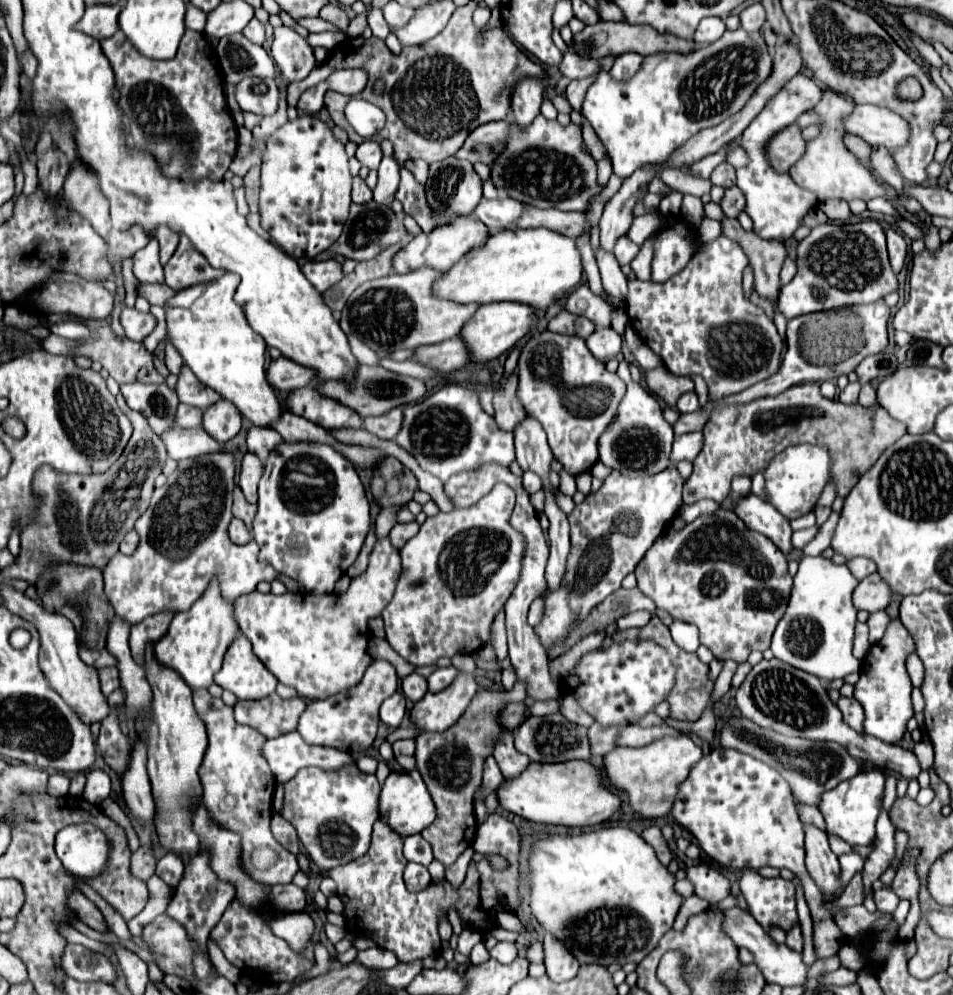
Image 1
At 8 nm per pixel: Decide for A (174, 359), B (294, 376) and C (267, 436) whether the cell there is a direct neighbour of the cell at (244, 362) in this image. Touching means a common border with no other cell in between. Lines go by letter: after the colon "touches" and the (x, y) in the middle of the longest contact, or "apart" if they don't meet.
A: touches (176, 350)
B: touches (267, 378)
C: touches (259, 425)

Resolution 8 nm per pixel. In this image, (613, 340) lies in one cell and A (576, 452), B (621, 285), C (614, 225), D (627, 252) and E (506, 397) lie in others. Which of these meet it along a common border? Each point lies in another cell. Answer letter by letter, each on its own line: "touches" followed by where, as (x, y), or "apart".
A: touches (592, 353)
B: apart
C: apart
D: apart
E: apart

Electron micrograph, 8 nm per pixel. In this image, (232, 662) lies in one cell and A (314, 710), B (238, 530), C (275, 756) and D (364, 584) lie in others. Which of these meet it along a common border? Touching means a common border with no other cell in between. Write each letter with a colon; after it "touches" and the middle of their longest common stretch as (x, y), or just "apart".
A: apart
B: apart
C: apart
D: touches (258, 657)

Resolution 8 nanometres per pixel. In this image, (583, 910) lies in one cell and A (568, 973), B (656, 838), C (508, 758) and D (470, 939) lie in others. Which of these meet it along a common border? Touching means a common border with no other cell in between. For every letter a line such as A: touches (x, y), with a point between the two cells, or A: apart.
A: touches (564, 946)
B: touches (656, 855)
C: apart
D: apart

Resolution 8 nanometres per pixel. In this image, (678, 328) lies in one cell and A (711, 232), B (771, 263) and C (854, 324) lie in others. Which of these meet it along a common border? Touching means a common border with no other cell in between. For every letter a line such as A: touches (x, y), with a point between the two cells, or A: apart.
A: touches (710, 239)
B: touches (739, 245)
C: touches (758, 381)

